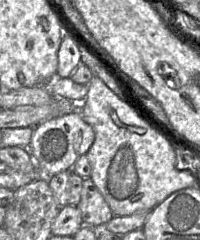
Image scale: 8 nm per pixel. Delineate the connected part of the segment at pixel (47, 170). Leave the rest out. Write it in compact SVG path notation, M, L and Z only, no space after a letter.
M78 109L61 116L49 118L34 127L28 150L37 169L44 177L50 177L72 169L76 160L86 155L95 139L93 128L84 121Z

